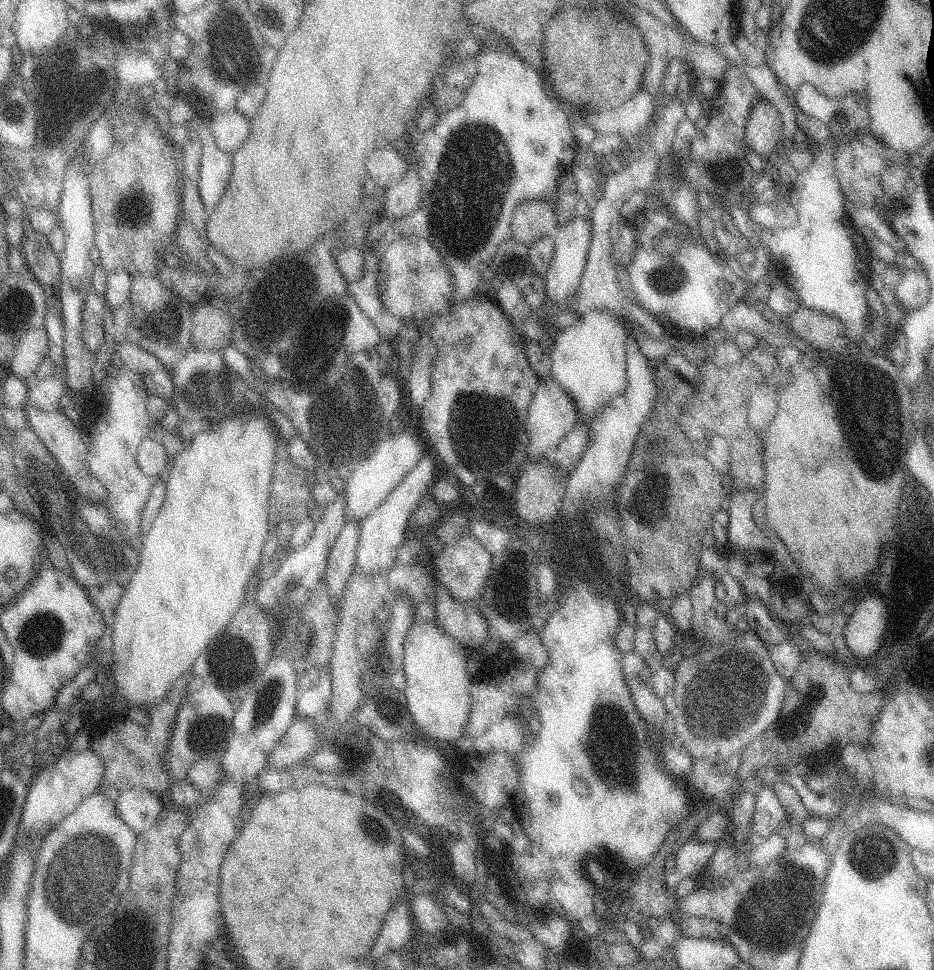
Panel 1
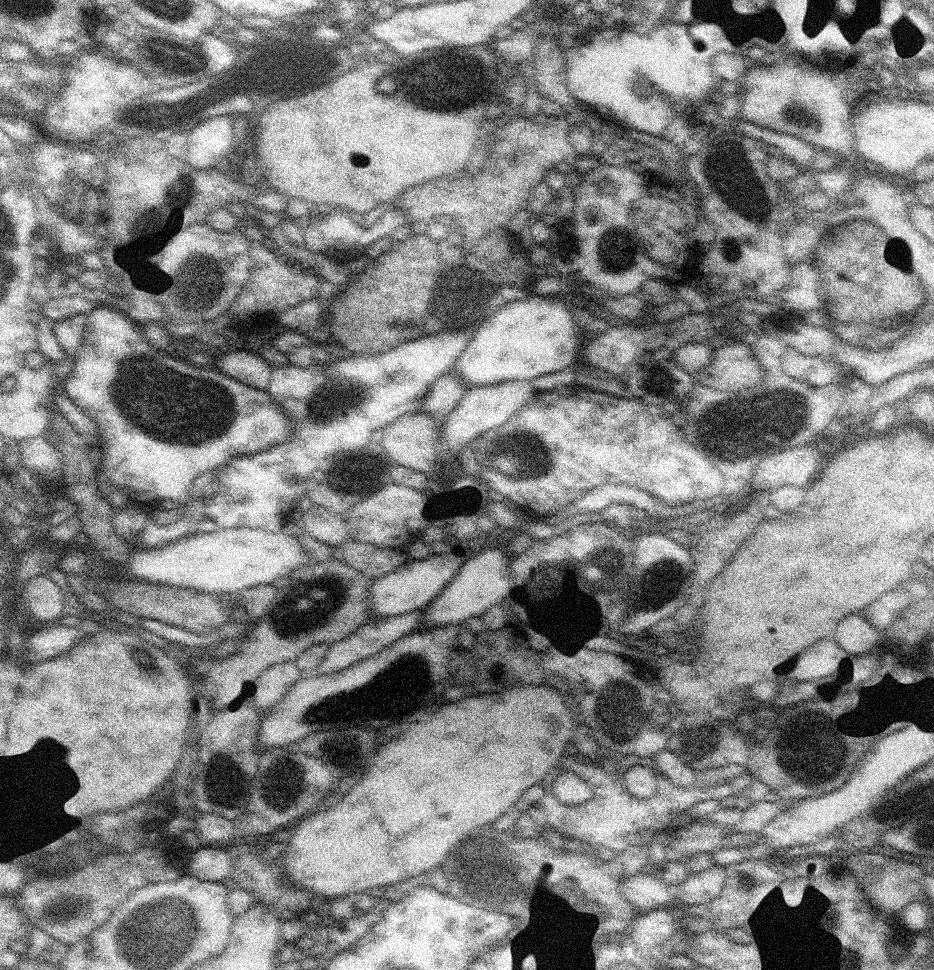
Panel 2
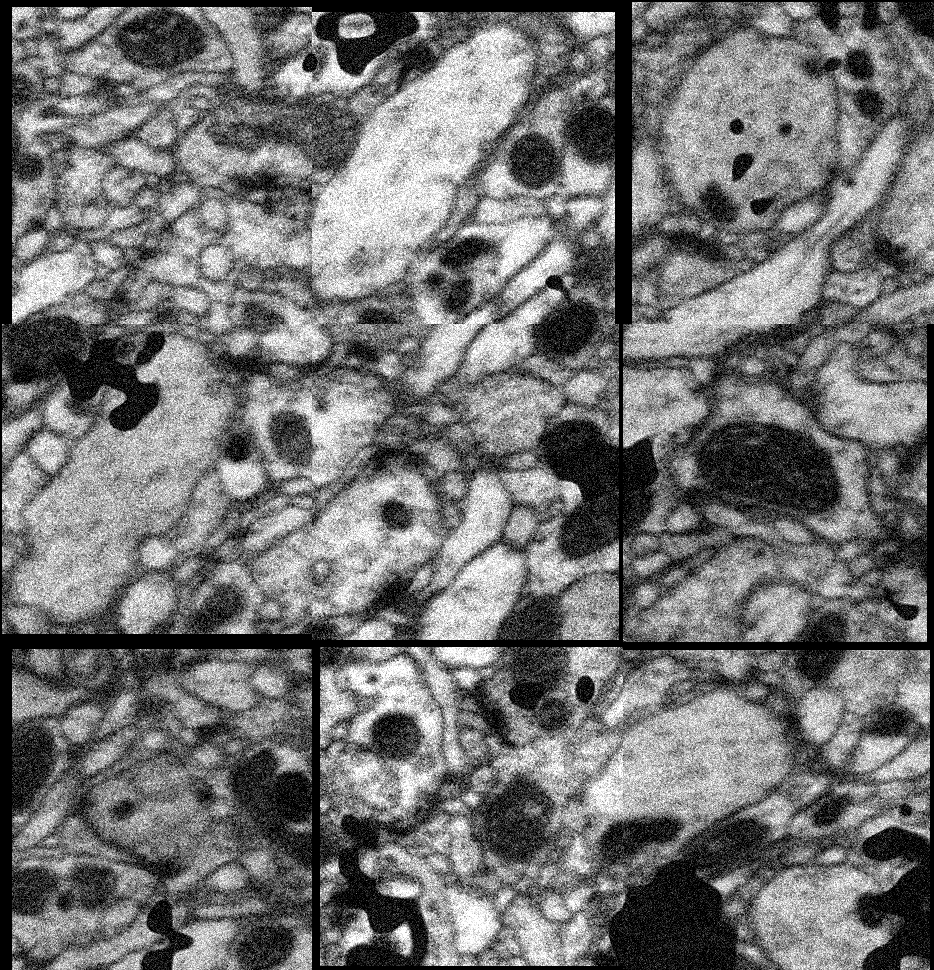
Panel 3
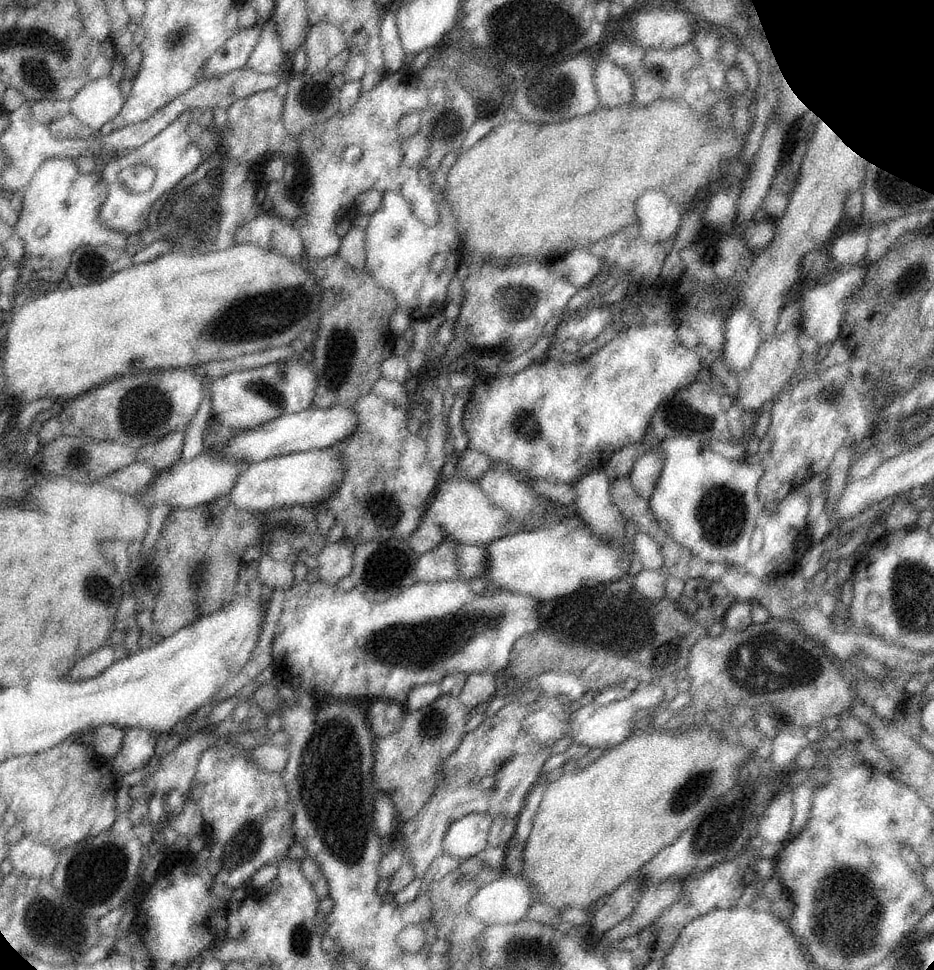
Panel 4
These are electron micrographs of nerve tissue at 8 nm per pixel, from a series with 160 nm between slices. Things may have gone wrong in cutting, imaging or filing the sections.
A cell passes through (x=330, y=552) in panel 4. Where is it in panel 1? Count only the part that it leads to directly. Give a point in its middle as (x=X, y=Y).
(x=463, y=622)

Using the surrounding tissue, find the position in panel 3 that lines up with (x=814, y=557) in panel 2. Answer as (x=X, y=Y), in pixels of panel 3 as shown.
(x=114, y=512)

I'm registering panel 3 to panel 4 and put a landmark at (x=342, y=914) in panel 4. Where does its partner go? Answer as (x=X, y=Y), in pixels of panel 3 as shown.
(x=893, y=530)

